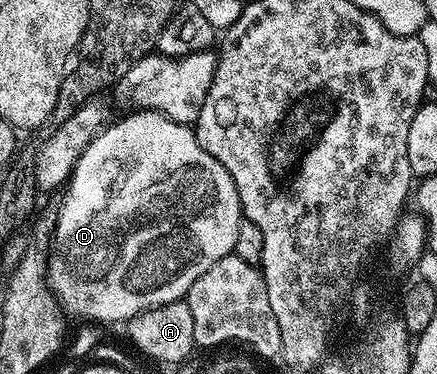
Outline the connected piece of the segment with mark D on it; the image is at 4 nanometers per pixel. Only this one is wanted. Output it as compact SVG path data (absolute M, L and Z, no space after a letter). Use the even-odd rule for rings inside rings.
M135 110L132 116L119 120L115 125L104 127L99 135L89 142L89 146L81 154L71 179L66 185L67 197L63 200L61 210L57 212L53 235L53 251L49 256L49 264L59 264L63 272L71 272L71 280L79 280L79 304L71 304L66 310L75 316L88 316L91 320L106 322L111 319L129 319L138 316L148 308L160 308L163 304L172 304L174 300L183 300L187 291L221 258L232 255L239 237L239 226L244 219L243 208L239 205L239 195L235 189L233 178L199 145L199 137L186 124L178 124L158 111Z

